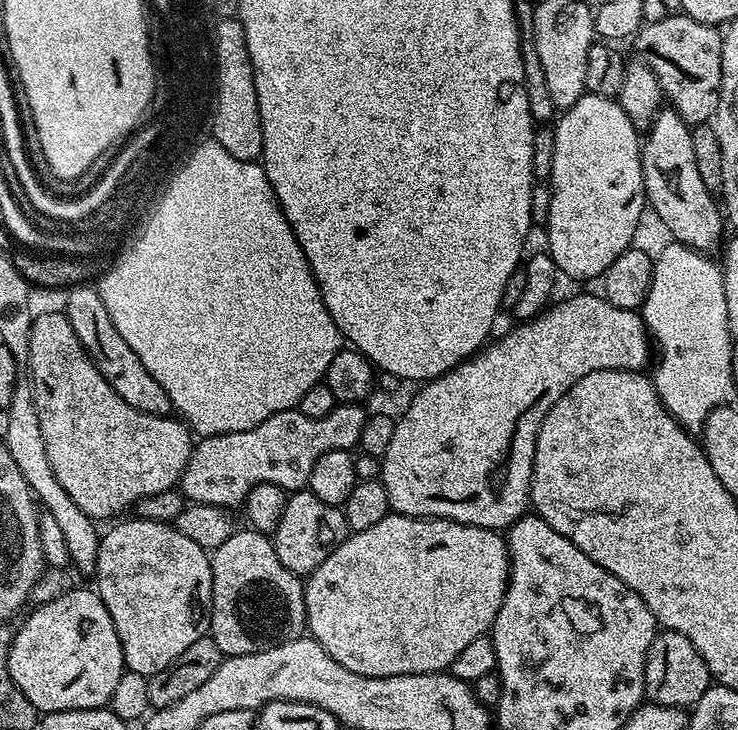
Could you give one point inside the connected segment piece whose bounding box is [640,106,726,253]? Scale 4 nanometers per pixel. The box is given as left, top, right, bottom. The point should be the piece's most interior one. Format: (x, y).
(672, 186)

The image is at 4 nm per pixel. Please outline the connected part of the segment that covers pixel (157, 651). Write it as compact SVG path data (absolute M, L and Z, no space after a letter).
M139 518L131 519L121 519L116 522L121 522L121 524L113 523L111 525L113 528L99 537L96 571L94 573L94 581L96 580L94 591L102 598L106 610L110 610L110 618L114 618L114 630L118 630L118 642L122 644L122 658L124 659L125 669L134 674L149 677L158 674L158 670L166 670L166 666L170 666L170 662L174 662L174 658L178 658L178 654L190 650L190 646L194 646L194 642L198 642L198 638L209 635L210 609L212 607L212 562L205 548L198 546L198 542L186 538L186 534L182 534L171 523L158 520L141 520Z

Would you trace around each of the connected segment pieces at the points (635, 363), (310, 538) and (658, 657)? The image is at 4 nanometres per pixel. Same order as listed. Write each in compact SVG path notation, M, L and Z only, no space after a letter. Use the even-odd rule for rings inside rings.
M600 294L572 296L569 300L558 300L545 308L539 316L517 323L515 325L517 328L510 329L501 340L493 339L485 344L476 355L469 356L458 367L451 368L449 372L444 372L441 376L435 376L432 380L419 385L420 393L409 402L408 409L395 421L390 444L380 462L379 481L386 490L389 509L395 515L415 516L425 520L453 520L459 524L473 524L479 528L493 530L511 528L515 520L520 519L529 511L532 495L532 467L534 466L538 430L542 426L544 415L554 406L554 402L558 402L558 398L562 398L562 394L566 394L566 390L570 390L570 386L574 386L574 382L578 382L578 378L586 378L586 374L594 374L594 370L639 372L647 369L650 333L645 328L643 315L639 311L614 306Z
M301 490L289 495L286 506L282 510L282 522L278 522L276 531L271 533L270 539L274 550L278 554L278 562L286 566L295 576L307 578L312 575L312 571L350 535L350 529L344 517L343 507L322 502L312 492Z
M657 631L650 650L646 650L644 667L644 695L651 703L688 710L712 683L706 662L702 662L702 654L690 646L690 638L682 638L677 632Z

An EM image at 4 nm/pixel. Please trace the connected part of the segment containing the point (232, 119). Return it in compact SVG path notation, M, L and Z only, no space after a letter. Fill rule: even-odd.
M226 19L215 29L214 69L220 105L213 114L213 138L222 144L223 149L234 154L234 158L259 161L262 156L262 126L258 114L258 94L254 90L250 54L246 50L246 30L242 30L239 19Z

